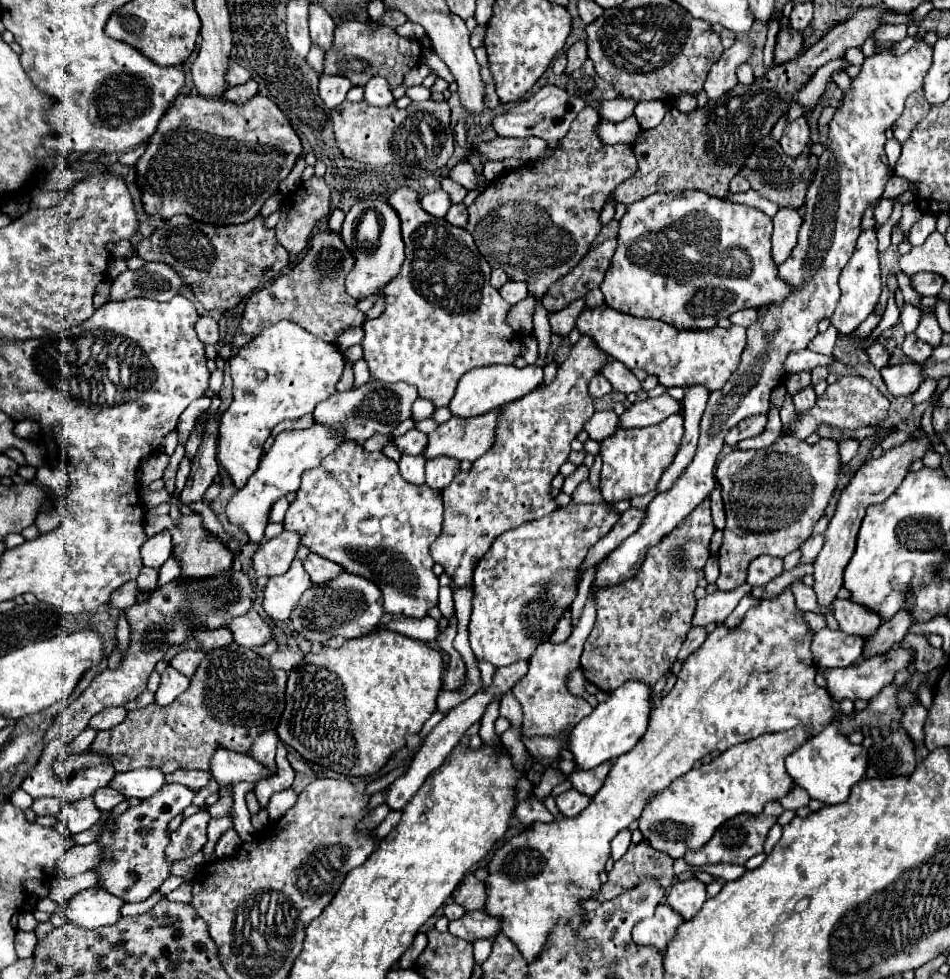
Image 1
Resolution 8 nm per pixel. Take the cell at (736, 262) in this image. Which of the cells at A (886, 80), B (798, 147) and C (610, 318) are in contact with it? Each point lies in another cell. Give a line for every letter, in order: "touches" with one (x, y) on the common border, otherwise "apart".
A: touches (784, 296)
B: apart
C: touches (657, 319)

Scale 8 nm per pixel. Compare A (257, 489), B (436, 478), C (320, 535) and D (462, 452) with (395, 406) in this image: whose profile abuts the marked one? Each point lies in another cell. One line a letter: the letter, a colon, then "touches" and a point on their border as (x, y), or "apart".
A: touches (328, 426)
B: apart
C: touches (353, 442)
D: apart

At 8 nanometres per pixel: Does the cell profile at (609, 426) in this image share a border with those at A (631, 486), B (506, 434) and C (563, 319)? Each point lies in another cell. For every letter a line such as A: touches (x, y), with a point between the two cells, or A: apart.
A: touches (609, 435)
B: touches (587, 420)
C: apart

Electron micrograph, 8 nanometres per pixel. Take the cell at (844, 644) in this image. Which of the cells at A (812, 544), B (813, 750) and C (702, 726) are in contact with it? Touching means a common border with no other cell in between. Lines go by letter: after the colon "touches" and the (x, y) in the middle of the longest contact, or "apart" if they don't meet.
A: apart
B: apart
C: touches (812, 652)

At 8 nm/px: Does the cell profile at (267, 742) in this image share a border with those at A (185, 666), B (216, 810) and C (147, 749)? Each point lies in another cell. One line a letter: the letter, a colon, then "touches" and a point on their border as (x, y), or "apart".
A: apart
B: apart
C: touches (258, 737)

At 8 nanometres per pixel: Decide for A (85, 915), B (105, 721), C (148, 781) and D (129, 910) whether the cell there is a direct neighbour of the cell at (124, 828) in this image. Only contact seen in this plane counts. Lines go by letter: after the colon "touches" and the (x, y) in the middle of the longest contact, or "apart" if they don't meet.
A: touches (111, 892)
B: apart
C: touches (153, 794)
D: touches (142, 900)

